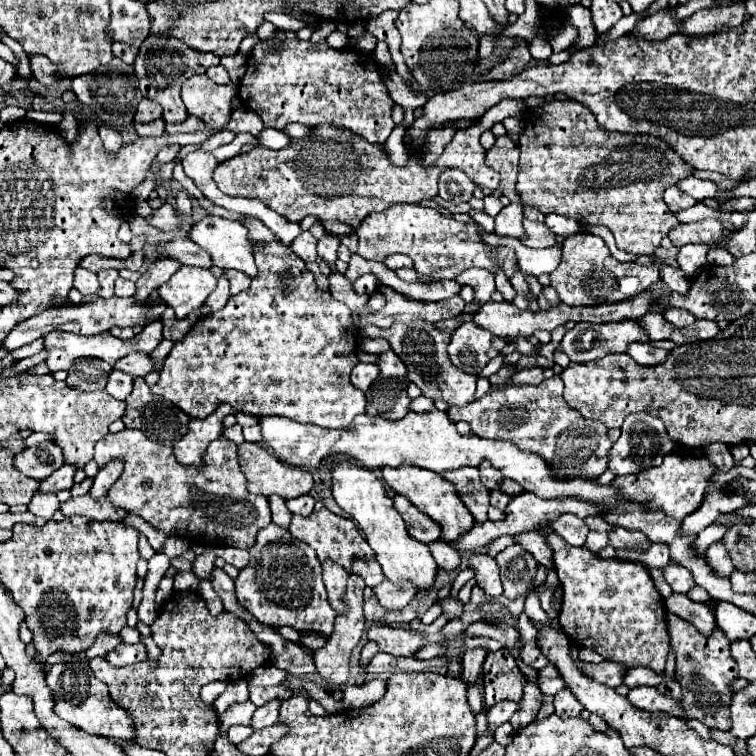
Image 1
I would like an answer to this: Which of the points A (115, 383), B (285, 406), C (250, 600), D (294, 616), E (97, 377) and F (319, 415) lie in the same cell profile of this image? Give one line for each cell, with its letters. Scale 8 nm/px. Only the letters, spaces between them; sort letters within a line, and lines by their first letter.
A
B F
C D
E

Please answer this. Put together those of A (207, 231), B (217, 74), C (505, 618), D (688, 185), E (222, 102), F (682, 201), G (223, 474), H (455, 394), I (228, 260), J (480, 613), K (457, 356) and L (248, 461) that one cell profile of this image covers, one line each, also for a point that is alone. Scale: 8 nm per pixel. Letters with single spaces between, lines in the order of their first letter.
A I
B
C J
D
E
F
G
H
K
L

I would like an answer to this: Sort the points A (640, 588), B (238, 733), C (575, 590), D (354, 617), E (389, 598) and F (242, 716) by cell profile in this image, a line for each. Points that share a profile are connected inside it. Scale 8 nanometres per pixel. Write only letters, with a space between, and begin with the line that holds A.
A C
B
D
E
F

